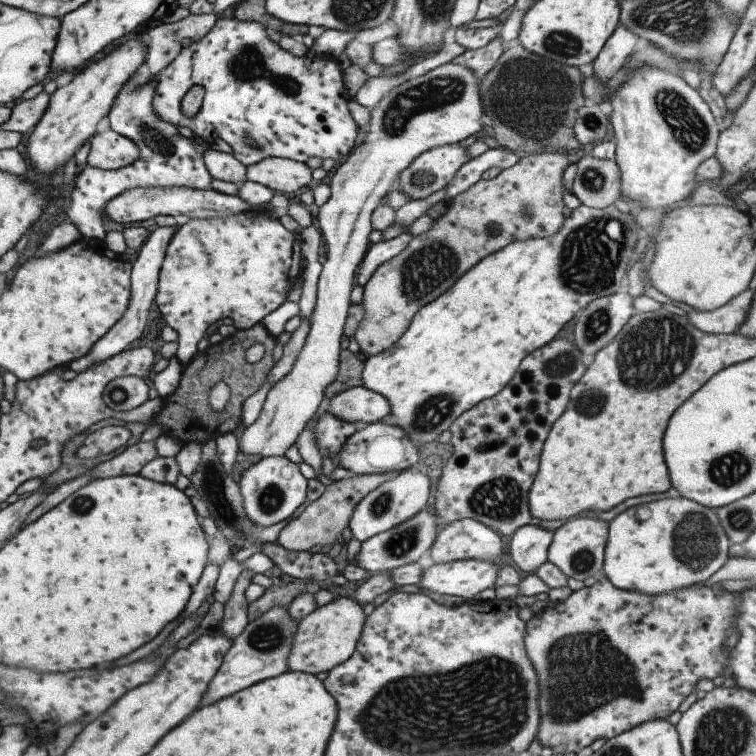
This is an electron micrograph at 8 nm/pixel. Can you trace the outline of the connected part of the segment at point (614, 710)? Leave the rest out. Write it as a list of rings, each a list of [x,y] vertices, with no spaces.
[[[600,575],[596,577],[596,582],[592,586],[585,586],[573,591],[566,600],[548,604],[546,611],[541,612],[539,616],[532,615],[525,623],[523,642],[525,652],[531,660],[535,676],[537,676],[537,684],[539,684],[539,692],[537,692],[539,730],[535,735],[537,742],[545,748],[551,748],[554,752],[576,753],[598,738],[610,739],[645,721],[667,719],[669,714],[677,710],[683,699],[694,690],[699,680],[711,680],[715,676],[723,674],[730,651],[730,648],[724,646],[723,643],[729,632],[733,630],[732,626],[735,624],[735,616],[737,616],[737,604],[739,604],[738,598],[739,593],[727,592],[718,583],[707,586],[703,585],[703,582],[681,588],[681,590],[667,592],[667,594],[647,596],[639,594],[639,592],[615,588],[607,578]]]

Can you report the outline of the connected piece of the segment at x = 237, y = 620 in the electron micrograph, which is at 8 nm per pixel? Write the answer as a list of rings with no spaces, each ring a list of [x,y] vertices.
[[[243,570],[237,576],[229,600],[224,604],[220,632],[231,641],[235,640],[235,637],[239,636],[241,630],[247,626],[248,602],[245,600],[244,592],[246,586],[251,583],[251,576],[255,576],[255,572],[251,572],[251,570]]]

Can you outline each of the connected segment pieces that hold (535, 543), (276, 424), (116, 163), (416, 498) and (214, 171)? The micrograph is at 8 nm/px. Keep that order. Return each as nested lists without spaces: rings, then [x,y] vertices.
[[[537,525],[519,527],[509,538],[509,558],[521,572],[535,572],[546,560],[553,532]]]
[[[453,62],[442,64],[425,72],[417,78],[409,78],[391,90],[379,104],[369,110],[365,138],[359,146],[345,158],[345,162],[333,172],[329,180],[330,196],[327,201],[318,208],[318,230],[325,243],[325,259],[321,264],[321,272],[317,281],[316,301],[310,316],[309,331],[303,346],[297,354],[291,370],[280,380],[272,384],[263,401],[257,420],[246,426],[239,436],[238,449],[247,456],[283,456],[285,450],[294,442],[299,433],[307,426],[315,414],[325,388],[333,384],[337,376],[339,366],[340,342],[343,335],[343,324],[350,305],[350,292],[353,288],[353,274],[359,266],[361,259],[369,248],[369,233],[372,231],[370,216],[379,209],[381,198],[387,194],[397,183],[397,178],[404,168],[407,168],[416,156],[426,150],[445,145],[456,144],[461,140],[478,134],[483,128],[480,120],[483,114],[481,108],[481,96],[479,96],[479,81],[473,76],[471,70],[467,70],[461,64]]]
[[[113,130],[95,132],[89,139],[86,164],[104,171],[114,171],[133,164],[139,158],[136,144]]]
[[[409,469],[398,472],[397,476],[382,482],[355,504],[347,527],[351,536],[361,543],[377,533],[385,532],[401,522],[413,518],[415,514],[427,508],[427,498],[429,498],[427,475],[421,474],[420,471],[413,474]]]
[[[207,148],[202,155],[203,164],[211,178],[237,185],[245,181],[246,168],[232,154]]]

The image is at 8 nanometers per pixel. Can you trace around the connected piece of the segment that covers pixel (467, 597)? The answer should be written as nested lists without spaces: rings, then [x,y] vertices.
[[[505,553],[499,564],[481,562],[481,560],[434,563],[421,572],[419,590],[423,594],[433,592],[445,596],[459,596],[464,602],[470,602],[478,592],[493,588],[501,564],[507,564]]]

